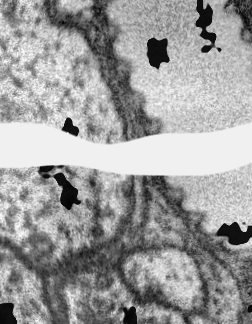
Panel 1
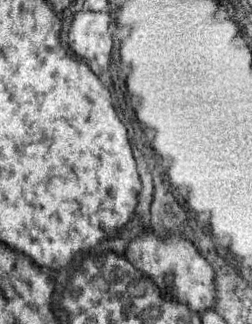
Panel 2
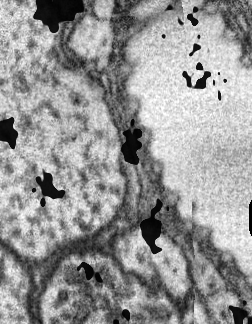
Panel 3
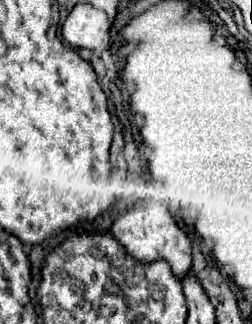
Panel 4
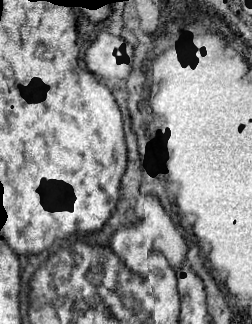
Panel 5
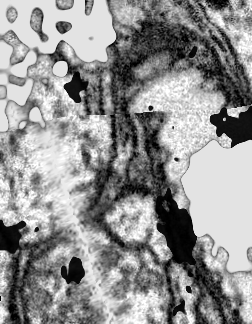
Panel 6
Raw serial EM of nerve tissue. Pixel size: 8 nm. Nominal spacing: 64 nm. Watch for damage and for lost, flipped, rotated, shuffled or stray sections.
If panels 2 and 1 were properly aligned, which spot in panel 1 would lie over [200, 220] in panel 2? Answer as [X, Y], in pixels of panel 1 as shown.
[188, 220]

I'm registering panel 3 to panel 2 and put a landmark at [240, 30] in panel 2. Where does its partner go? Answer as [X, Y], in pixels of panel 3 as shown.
[236, 24]

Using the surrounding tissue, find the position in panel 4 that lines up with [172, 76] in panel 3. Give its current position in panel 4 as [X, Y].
[164, 65]

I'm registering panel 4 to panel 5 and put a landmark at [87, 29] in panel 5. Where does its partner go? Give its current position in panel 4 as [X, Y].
[66, 1]

